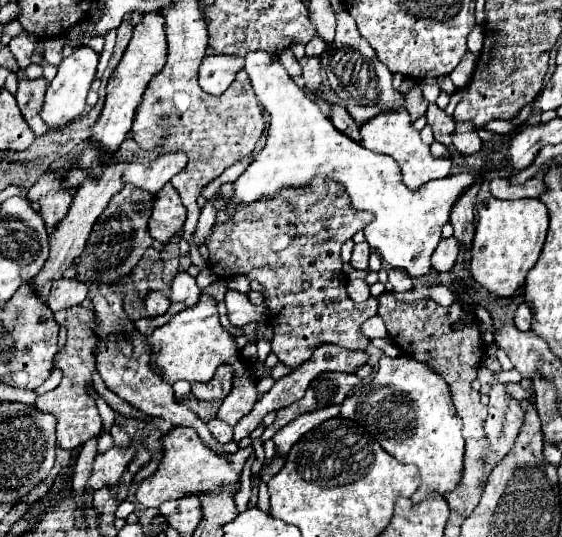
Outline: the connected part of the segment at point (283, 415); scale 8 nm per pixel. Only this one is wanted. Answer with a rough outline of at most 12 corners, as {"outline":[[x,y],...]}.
{"outline":[[322,372],[310,382],[304,398],[276,412],[264,434],[306,412],[342,404],[362,378],[344,372]]}

